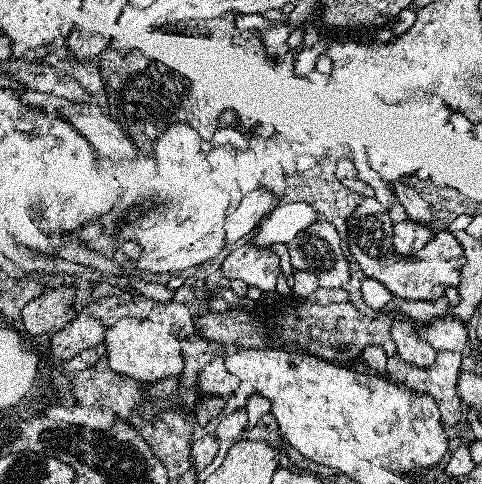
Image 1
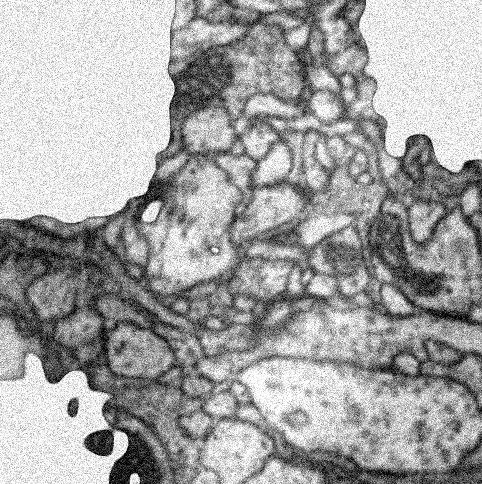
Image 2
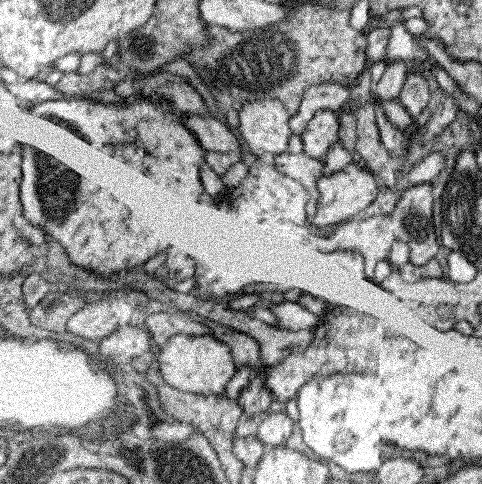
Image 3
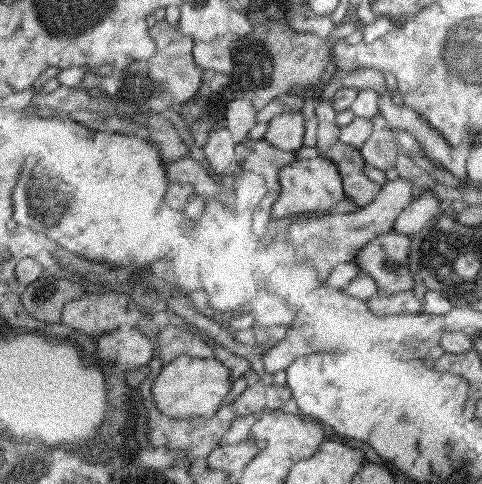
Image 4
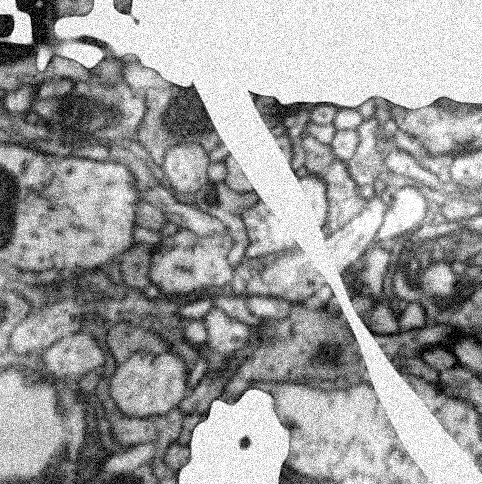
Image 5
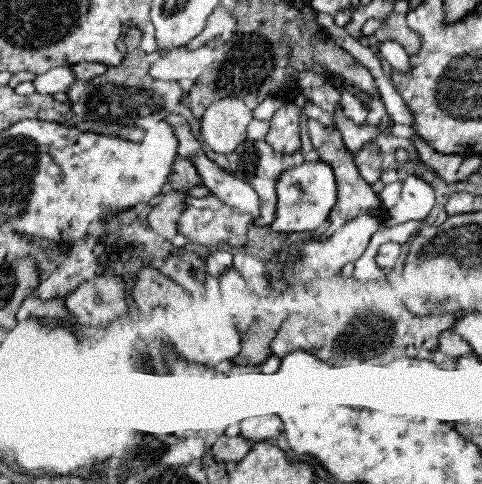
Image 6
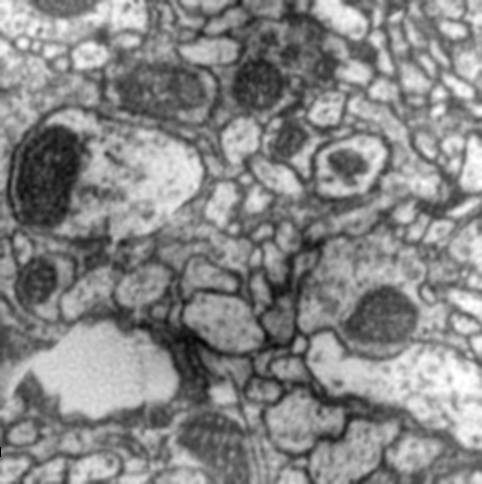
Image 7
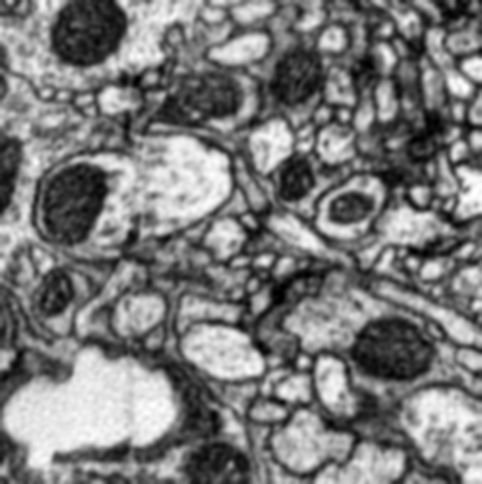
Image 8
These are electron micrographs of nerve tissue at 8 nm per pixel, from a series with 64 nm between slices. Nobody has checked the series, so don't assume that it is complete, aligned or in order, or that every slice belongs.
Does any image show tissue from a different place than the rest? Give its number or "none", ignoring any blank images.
none

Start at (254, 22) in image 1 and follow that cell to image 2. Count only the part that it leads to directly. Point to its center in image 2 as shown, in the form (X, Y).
(298, 39)

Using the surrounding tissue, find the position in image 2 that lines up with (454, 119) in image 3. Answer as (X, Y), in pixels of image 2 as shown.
(390, 175)

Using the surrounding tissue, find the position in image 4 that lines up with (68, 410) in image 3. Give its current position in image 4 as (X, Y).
(59, 418)

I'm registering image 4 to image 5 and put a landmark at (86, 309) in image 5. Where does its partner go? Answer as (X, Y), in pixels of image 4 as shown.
(142, 300)

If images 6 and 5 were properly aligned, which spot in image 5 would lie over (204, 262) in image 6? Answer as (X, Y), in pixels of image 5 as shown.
(185, 301)

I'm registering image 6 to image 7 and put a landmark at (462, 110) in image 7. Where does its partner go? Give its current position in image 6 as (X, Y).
(408, 139)

